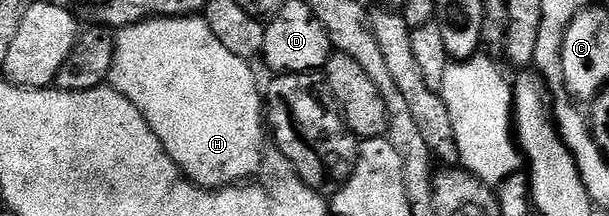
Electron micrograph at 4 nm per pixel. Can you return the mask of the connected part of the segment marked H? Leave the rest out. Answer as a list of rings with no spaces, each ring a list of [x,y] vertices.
[[[199,16],[157,18],[118,29],[109,84],[141,110],[145,122],[187,179],[198,188],[225,188],[250,181],[263,160],[265,100],[251,67],[248,61],[225,50],[206,19]]]

